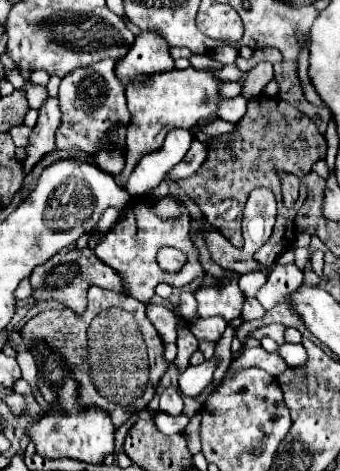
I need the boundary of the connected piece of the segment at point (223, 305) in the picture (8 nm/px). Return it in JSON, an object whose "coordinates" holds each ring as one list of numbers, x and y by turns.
{"coordinates":[[230,274,218,280,212,286,204,286,194,292,194,298,198,302,198,316,210,318,220,316,224,320,234,320,242,312,244,294,238,288,238,276]]}

